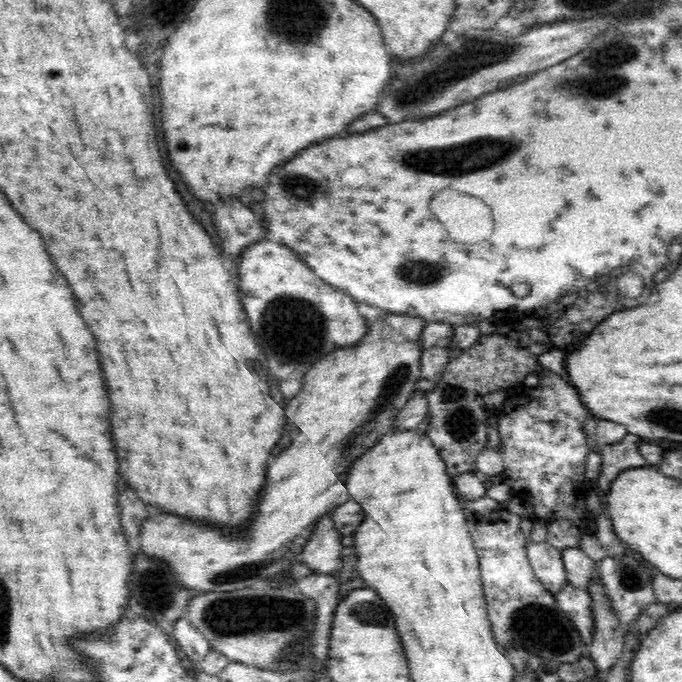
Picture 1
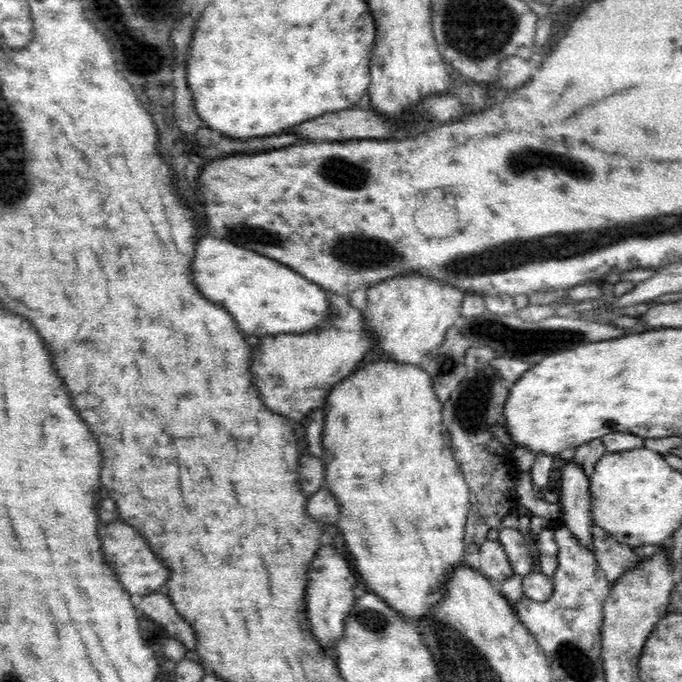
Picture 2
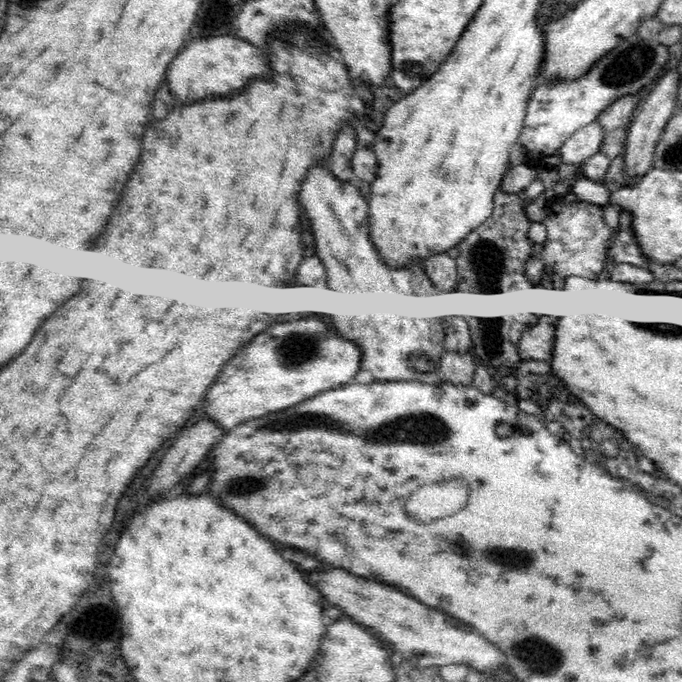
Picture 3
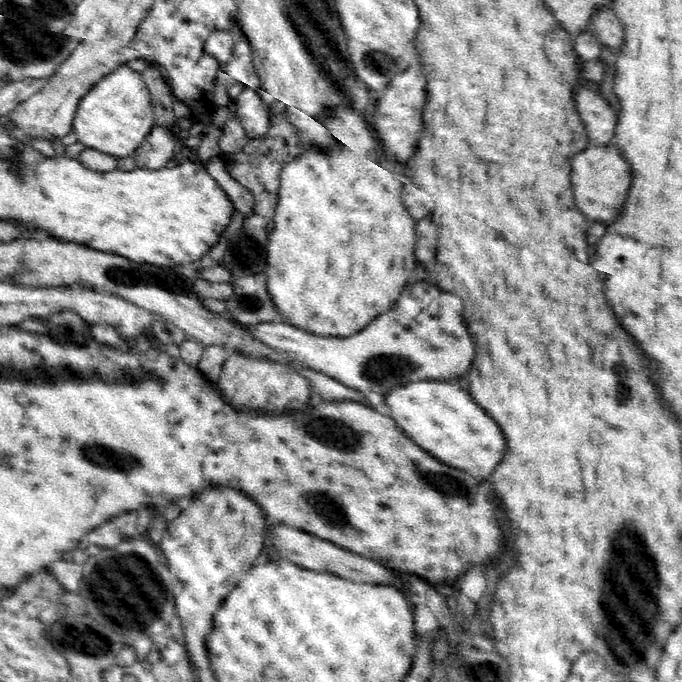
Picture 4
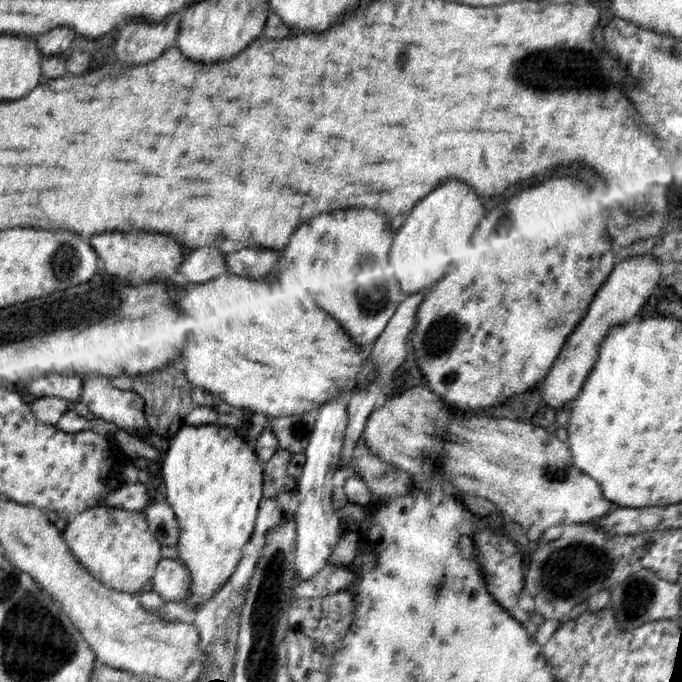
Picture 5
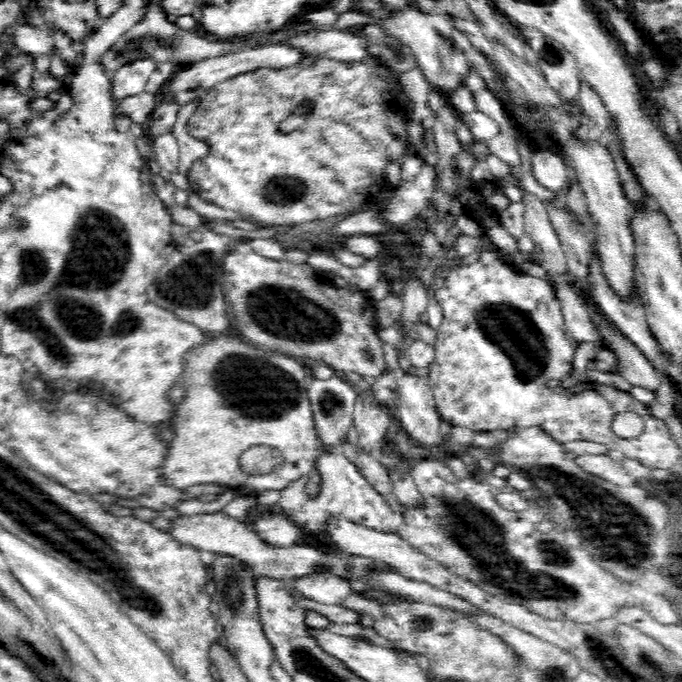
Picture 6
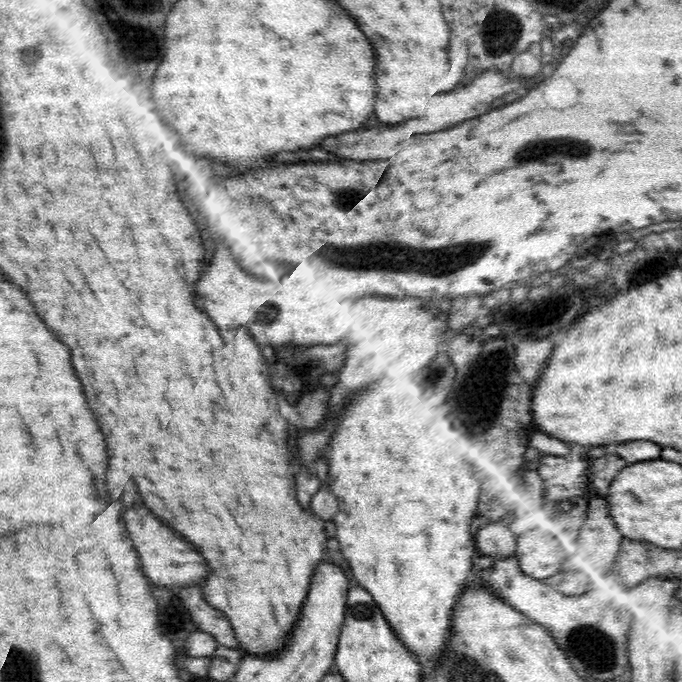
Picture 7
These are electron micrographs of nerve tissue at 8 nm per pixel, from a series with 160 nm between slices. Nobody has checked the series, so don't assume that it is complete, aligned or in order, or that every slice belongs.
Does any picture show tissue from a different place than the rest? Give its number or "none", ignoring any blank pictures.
6

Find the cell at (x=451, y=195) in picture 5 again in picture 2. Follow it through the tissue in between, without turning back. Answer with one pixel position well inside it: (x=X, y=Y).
(x=265, y=297)

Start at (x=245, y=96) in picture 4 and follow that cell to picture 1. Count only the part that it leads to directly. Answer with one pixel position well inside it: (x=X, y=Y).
(x=547, y=561)

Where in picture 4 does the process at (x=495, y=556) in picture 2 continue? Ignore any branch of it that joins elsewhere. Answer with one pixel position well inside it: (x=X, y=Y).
(x=240, y=67)

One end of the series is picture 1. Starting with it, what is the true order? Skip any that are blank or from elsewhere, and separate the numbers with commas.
1, 3, 7, 2, 4, 5

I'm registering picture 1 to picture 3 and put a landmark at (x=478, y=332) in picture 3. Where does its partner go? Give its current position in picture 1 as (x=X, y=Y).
(x=464, y=363)

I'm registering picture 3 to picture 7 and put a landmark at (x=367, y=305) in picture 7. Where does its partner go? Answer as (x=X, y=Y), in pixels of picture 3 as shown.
(x=366, y=381)

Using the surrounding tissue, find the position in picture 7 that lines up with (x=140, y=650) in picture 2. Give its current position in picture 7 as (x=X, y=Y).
(x=157, y=650)

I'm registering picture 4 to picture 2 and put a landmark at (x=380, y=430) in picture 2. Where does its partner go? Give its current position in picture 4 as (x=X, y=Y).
(x=343, y=257)

